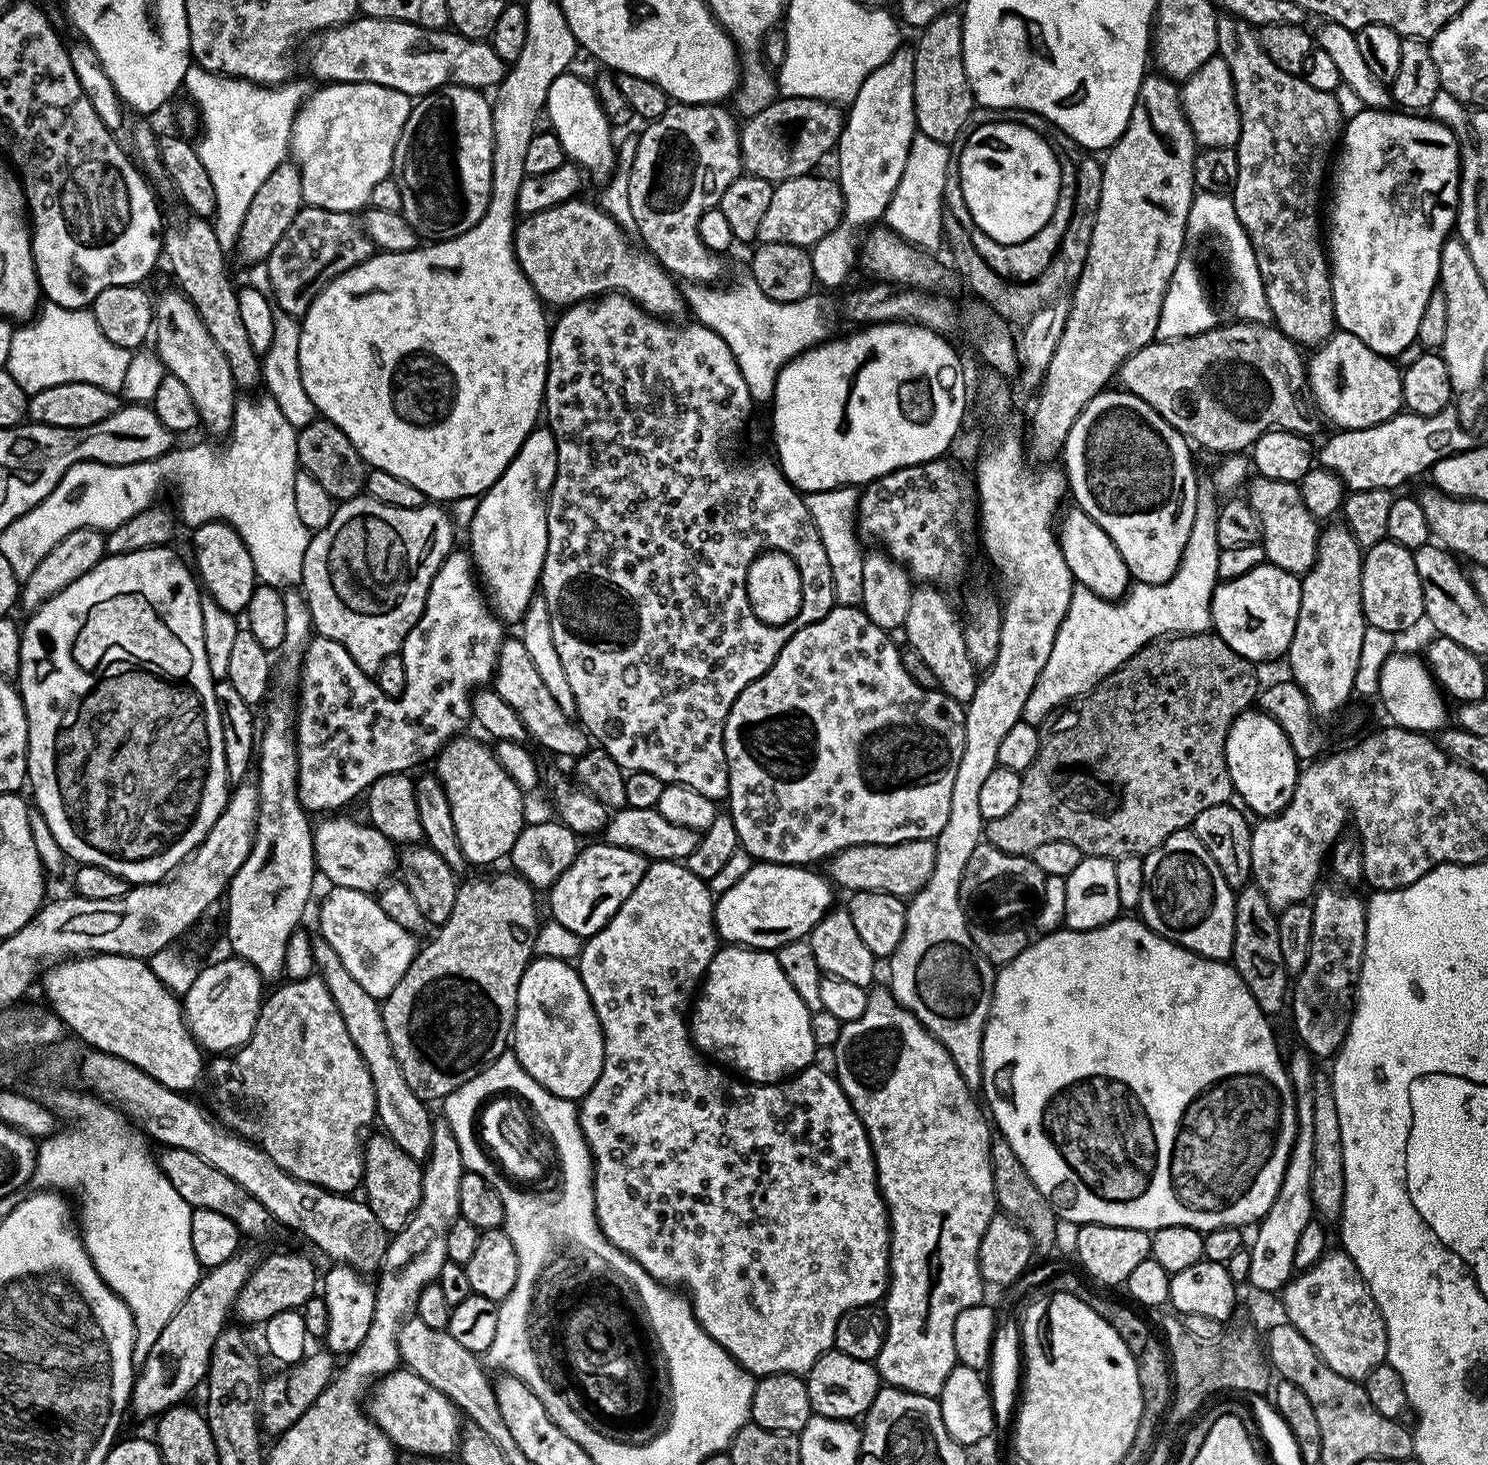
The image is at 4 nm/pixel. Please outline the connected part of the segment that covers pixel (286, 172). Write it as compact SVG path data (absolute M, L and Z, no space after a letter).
M285 162L278 166L278 170L270 173L270 178L262 182L258 194L250 202L250 210L246 210L246 218L242 218L242 230L235 246L235 251L245 260L245 265L252 266L257 262L267 261L270 250L278 246L282 234L294 222L294 214L298 214L305 207L302 194L302 178L299 167L295 163Z

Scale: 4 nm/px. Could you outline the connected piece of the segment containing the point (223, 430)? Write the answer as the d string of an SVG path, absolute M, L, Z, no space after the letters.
M173 290L155 301L154 340L155 336L156 355L171 376L178 378L178 382L186 382L186 390L190 390L190 398L194 398L194 406L198 406L200 424L220 438L227 437L232 430L232 416L236 413L238 389L230 374L230 365L226 363L226 354L218 350L214 338L210 338L210 330L202 326L198 310L183 292Z

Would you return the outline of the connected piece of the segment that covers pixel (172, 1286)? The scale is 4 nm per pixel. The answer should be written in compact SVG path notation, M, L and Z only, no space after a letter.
M64 1091L68 1092L56 1092L53 1094L52 1100L50 1099L50 1107L61 1121L68 1120L68 1129L64 1133L62 1133L63 1131L59 1133L59 1136L61 1135L60 1148L64 1151L64 1156L68 1160L56 1160L55 1139L45 1138L39 1141L36 1150L36 1169L32 1172L31 1183L33 1185L36 1184L35 1187L40 1190L55 1190L61 1194L73 1192L80 1199L80 1208L78 1204L78 1231L84 1241L84 1249L90 1254L90 1258L94 1262L98 1274L106 1282L106 1286L110 1286L110 1290L114 1290L114 1294L118 1294L118 1298L122 1298L122 1302L126 1302L126 1306L130 1310L132 1321L136 1327L132 1366L133 1369L139 1370L146 1362L146 1354L150 1354L154 1342L158 1342L158 1337L162 1334L162 1329L166 1327L166 1322L170 1322L170 1318L174 1318L174 1310L178 1310L178 1306L182 1306L186 1294L190 1294L190 1290L194 1290L194 1286L199 1282L202 1275L198 1258L194 1258L194 1246L190 1246L192 1207L186 1202L186 1198L182 1198L182 1194L178 1194L178 1190L174 1190L174 1186L170 1186L170 1178L166 1178L166 1174L160 1172L157 1157L154 1152L152 1156L151 1150L148 1149L148 1144L150 1145L149 1137L133 1127L124 1113L118 1111L117 1108L113 1108L112 1105L104 1103L98 1097L85 1094L83 1091Z

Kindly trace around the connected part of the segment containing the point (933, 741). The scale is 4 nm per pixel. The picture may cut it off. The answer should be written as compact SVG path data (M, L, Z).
M834 606L826 615L818 618L818 622L798 630L798 634L794 634L790 638L790 642L786 642L786 646L782 646L782 650L778 654L778 658L770 666L770 670L766 670L766 674L762 674L757 680L750 682L750 686L746 686L746 690L742 690L742 694L738 694L738 698L734 702L734 706L724 723L724 745L726 746L726 758L728 759L728 795L726 797L726 805L728 804L729 809L727 808L727 811L734 822L734 830L738 830L740 848L752 855L753 861L766 864L812 866L815 865L815 860L820 860L820 862L827 861L828 857L833 856L835 852L841 852L850 846L897 844L907 840L931 840L935 837L938 826L946 822L946 814L950 814L950 790L954 790L954 774L958 774L958 762L962 762L965 705L959 704L954 698L950 698L946 693L936 688L918 686L918 682L914 682L914 678L910 678L910 674L906 674L906 666L902 666L901 649L899 647L896 648L895 642L888 636L891 635L885 629L879 628L874 622L870 622L870 618L864 613L863 607Z

